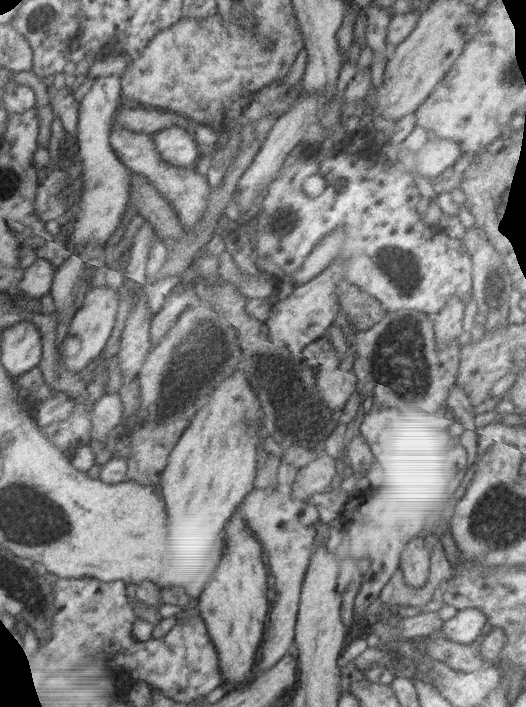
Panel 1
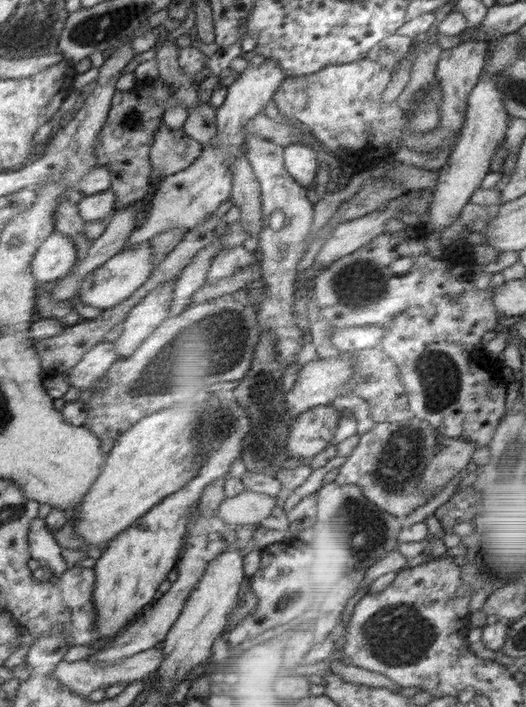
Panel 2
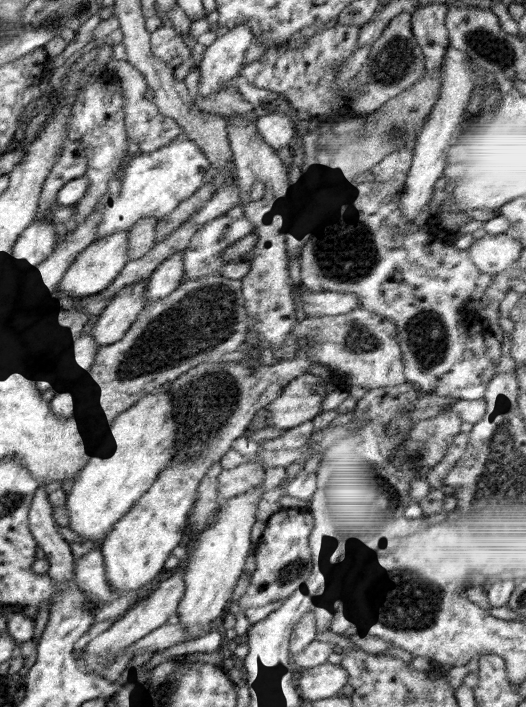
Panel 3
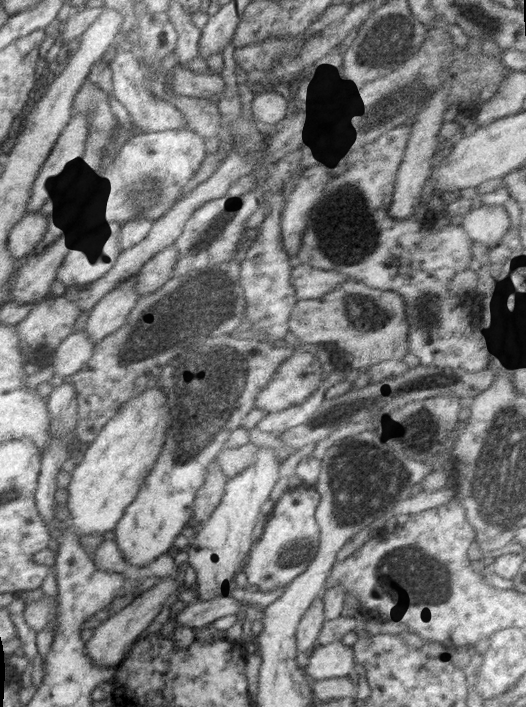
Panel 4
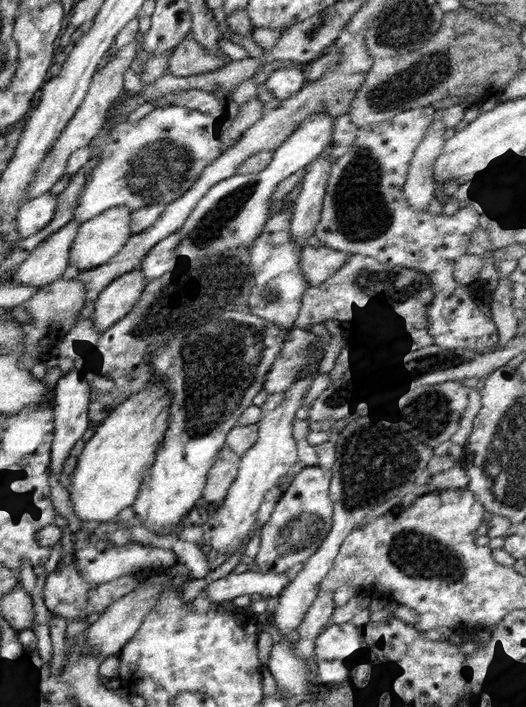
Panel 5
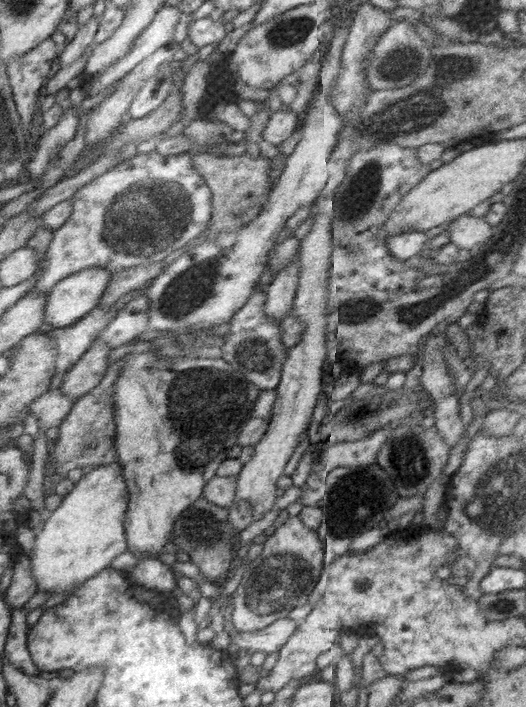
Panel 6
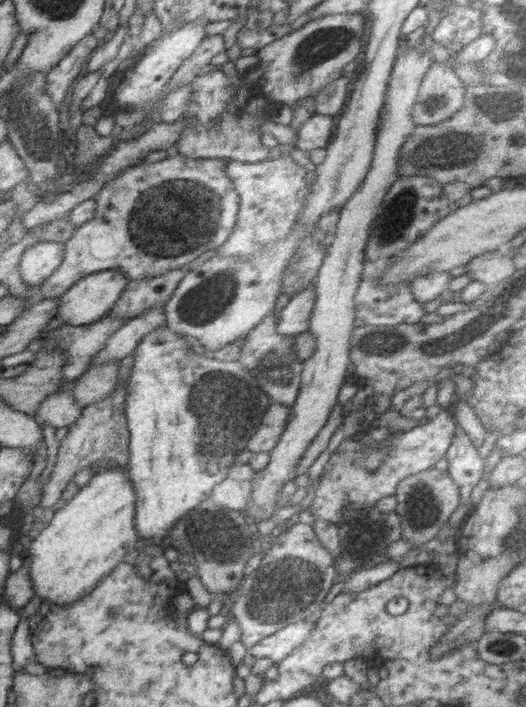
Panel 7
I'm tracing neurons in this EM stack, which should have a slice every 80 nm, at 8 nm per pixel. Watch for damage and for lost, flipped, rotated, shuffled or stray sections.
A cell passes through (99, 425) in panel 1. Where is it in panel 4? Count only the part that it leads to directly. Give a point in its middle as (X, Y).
(78, 348)

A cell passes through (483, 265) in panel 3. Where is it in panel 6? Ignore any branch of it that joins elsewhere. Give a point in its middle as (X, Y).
(465, 232)

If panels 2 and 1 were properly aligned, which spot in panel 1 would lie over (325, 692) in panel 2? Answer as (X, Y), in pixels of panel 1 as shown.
(463, 608)

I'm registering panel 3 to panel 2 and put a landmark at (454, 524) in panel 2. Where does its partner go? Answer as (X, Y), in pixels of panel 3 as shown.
(453, 483)

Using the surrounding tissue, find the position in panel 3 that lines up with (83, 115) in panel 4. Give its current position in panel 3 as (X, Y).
(89, 130)

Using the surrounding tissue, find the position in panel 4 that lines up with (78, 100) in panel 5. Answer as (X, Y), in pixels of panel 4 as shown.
(63, 124)

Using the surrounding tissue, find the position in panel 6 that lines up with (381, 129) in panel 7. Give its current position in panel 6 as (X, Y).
(346, 96)

